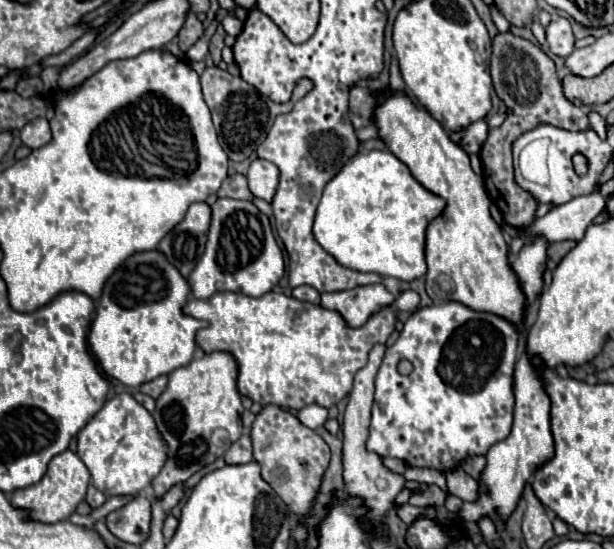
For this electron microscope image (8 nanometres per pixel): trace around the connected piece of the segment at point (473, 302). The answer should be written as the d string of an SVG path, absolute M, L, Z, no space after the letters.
M376 90L374 96L380 100L374 106L372 112L372 122L378 128L378 138L388 146L388 150L400 158L412 172L412 176L432 194L440 196L446 200L444 212L434 218L428 224L426 230L426 262L428 262L428 272L426 272L426 292L428 296L438 304L446 300L456 300L466 304L472 310L478 312L492 312L498 314L510 322L514 322L518 328L522 328L524 312L526 312L526 300L520 290L516 274L510 270L508 264L508 244L504 242L500 226L494 222L490 216L490 198L484 188L482 176L474 174L470 168L470 158L466 150L456 144L450 134L428 114L428 110L420 104L416 104L406 90Z

